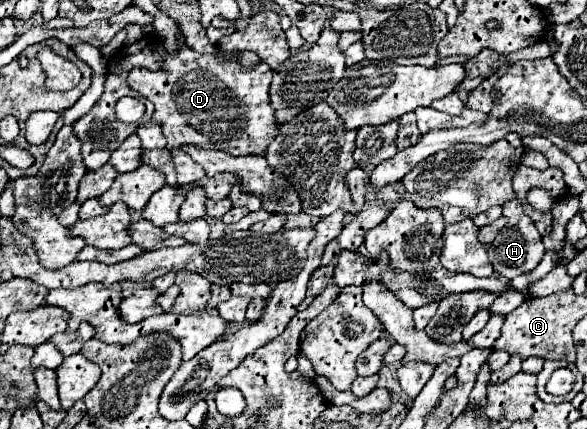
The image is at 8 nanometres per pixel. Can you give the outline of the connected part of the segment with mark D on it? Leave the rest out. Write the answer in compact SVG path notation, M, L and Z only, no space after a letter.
M178 32L178 50L164 60L158 72L160 78L136 80L136 92L154 104L152 120L160 124L168 148L198 144L200 148L224 150L234 156L264 154L268 142L274 140L272 136L278 134L278 128L274 128L274 110L268 102L272 68L262 60L254 68L244 68L234 58L238 54L198 54L186 44L184 34Z

